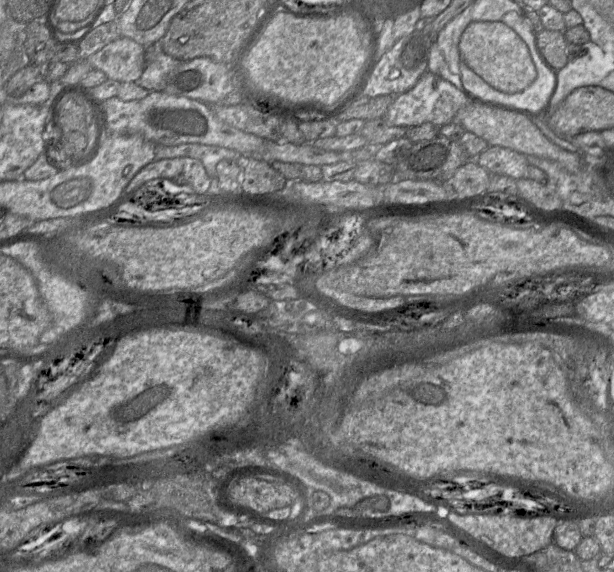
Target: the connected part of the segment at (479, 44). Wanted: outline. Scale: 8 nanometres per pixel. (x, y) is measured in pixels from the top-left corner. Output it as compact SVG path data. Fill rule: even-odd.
M472 21L463 31L458 46L461 60L500 92L519 93L529 87L537 77L528 46L502 21Z

